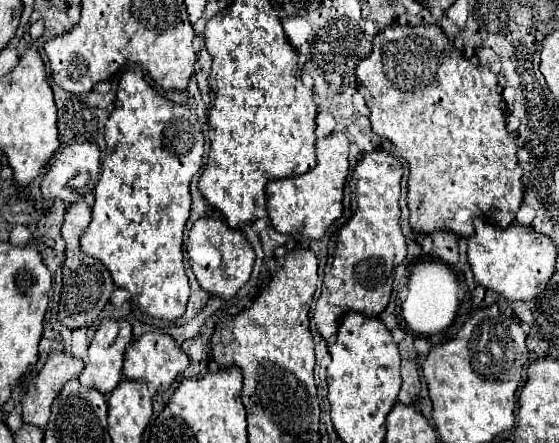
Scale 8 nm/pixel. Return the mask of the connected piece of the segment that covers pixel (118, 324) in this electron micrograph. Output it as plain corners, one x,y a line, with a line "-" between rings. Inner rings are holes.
105,318
89,346
89,360
79,374
83,386
95,386
109,394
123,376
123,354
133,342
131,324
125,318

